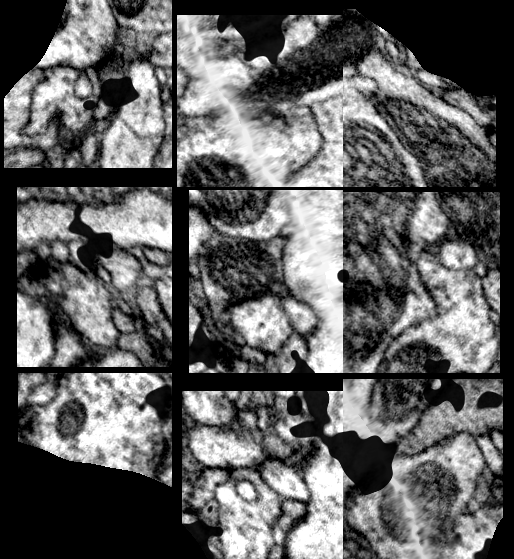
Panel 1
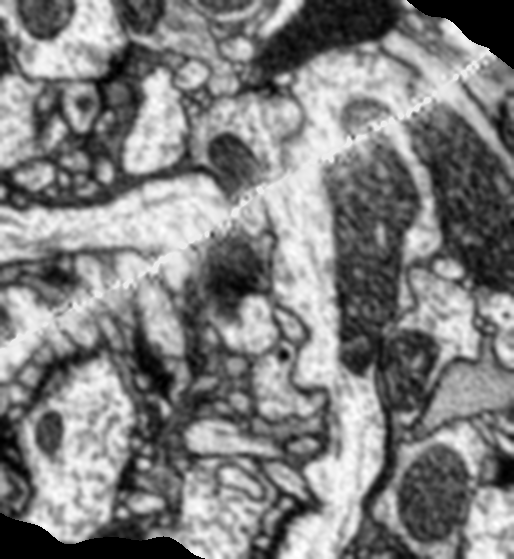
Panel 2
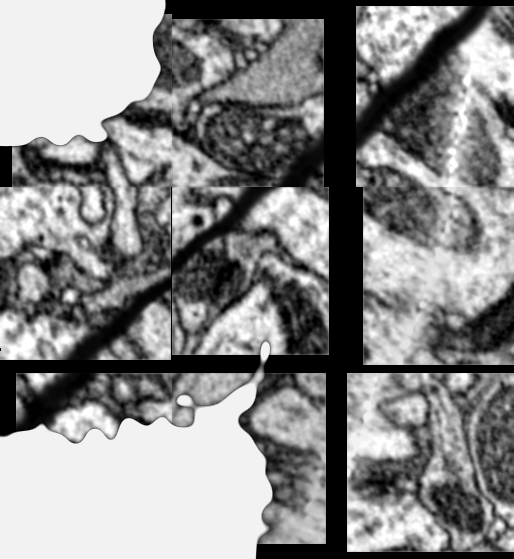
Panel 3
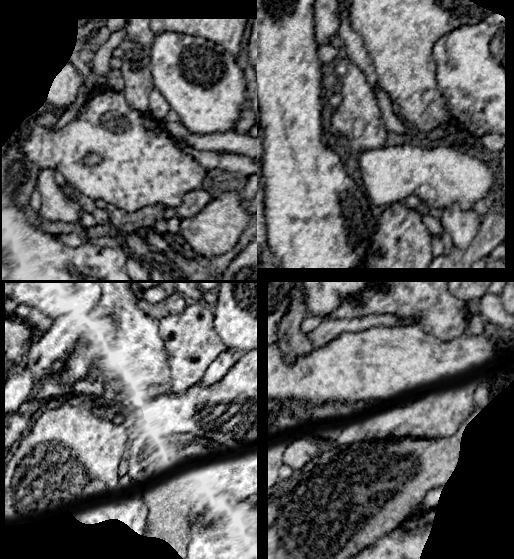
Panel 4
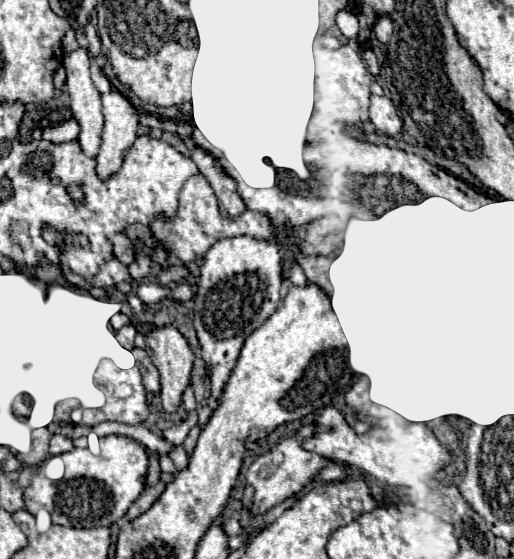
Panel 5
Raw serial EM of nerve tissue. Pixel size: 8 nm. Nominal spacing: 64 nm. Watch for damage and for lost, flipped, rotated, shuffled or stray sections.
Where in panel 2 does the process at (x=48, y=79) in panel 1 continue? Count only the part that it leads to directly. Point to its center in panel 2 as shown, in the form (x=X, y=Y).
(x=70, y=95)

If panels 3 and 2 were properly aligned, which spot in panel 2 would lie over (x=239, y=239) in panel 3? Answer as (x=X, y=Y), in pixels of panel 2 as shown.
(x=271, y=266)

